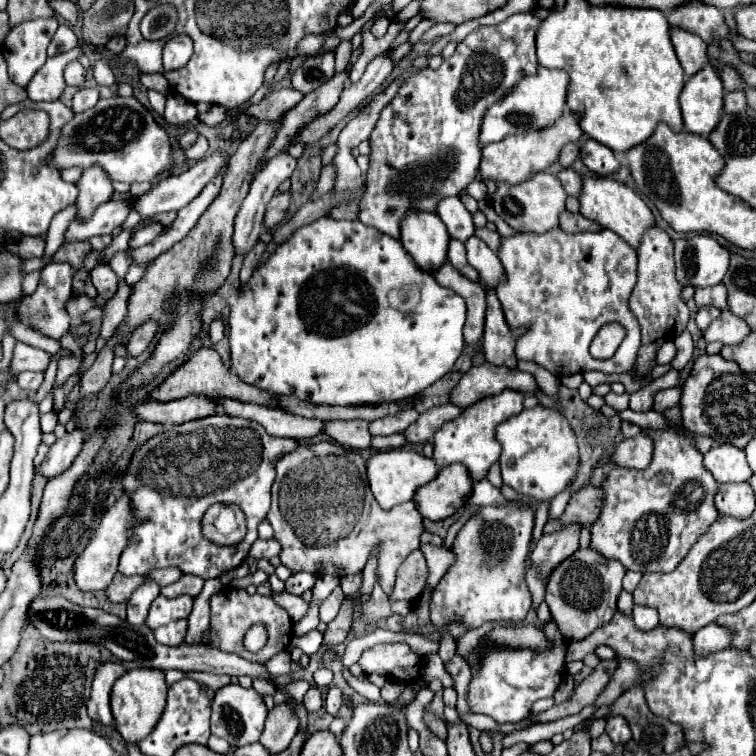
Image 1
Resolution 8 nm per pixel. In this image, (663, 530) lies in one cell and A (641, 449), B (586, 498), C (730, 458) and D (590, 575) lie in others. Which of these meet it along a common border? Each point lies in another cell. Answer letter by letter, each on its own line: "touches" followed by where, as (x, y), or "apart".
A: touches (651, 458)
B: touches (602, 505)
C: touches (709, 471)
D: touches (608, 558)

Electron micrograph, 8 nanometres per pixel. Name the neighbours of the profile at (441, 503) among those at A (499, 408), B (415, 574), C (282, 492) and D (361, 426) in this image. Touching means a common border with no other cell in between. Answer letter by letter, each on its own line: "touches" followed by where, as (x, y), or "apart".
A: touches (463, 465)
B: apart
C: touches (417, 509)
D: apart

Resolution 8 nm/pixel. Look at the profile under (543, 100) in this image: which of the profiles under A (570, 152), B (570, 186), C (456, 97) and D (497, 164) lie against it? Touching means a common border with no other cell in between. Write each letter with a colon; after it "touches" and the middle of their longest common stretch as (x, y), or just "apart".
A: apart
B: apart
C: touches (502, 99)
D: touches (526, 133)

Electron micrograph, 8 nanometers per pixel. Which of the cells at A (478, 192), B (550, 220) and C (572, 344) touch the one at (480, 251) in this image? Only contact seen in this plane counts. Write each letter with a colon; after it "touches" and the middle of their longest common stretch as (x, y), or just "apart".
A: apart
B: apart
C: touches (503, 269)

